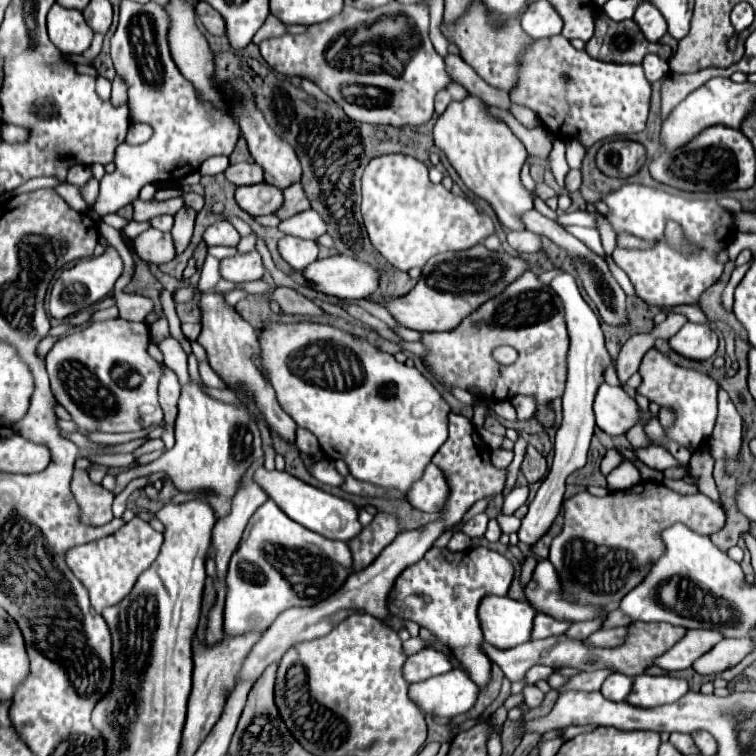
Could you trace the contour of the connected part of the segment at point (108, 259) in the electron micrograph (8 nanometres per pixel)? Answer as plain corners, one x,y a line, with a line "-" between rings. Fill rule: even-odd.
107,246
107,252
101,256
79,260
73,268
63,270
61,276
57,278
57,282
53,284
51,298
49,298
49,314
57,320
63,320
65,316
71,316
91,304
99,302
101,298
111,294
113,284
117,282
117,278
121,274
123,274
123,260
119,258
119,254
111,246

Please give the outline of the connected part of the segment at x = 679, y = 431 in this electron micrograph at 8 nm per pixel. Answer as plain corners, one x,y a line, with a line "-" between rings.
657,348
647,350
639,366
639,374
643,382
637,388
637,394
645,396
649,402
655,402
663,408
671,408
675,412
675,422
669,428
665,428
665,436
685,446
691,454
697,452
705,444
705,438
709,438
715,428
719,382
705,372
677,366
667,354
659,352

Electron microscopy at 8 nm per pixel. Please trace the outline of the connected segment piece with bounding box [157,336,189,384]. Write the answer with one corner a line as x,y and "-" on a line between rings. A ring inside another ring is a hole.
167,336
157,346
159,346
161,354
163,354
163,362
169,368
173,368
175,374
179,376
179,382
185,384
189,380
189,374
187,374
187,354
181,348
181,344
173,336

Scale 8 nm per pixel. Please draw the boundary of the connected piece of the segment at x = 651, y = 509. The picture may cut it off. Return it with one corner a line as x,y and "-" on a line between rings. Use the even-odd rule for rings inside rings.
645,480
637,486
621,492
609,492
603,498
597,498
589,492
579,492
573,498
567,500
567,510
563,518
561,532
553,538
549,546
549,560
553,562
563,598
567,602
575,602
581,606
601,606
605,610
613,610
619,606
619,600
643,580
647,574
647,568
663,554
663,542
659,540
659,532
675,522
687,524
691,530
699,534
711,536
713,532
721,530
725,524
725,514
721,504
713,502
709,496
697,492
697,494
679,494
669,490
663,484

